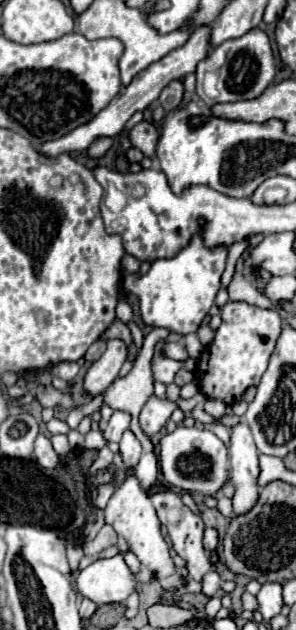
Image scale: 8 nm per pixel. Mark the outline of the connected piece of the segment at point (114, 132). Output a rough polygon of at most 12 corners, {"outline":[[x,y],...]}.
{"outline":[[208,24],[124,86],[88,126],[38,150],[84,152],[118,136],[130,116],[156,102],[170,80],[196,70],[210,50]]}

